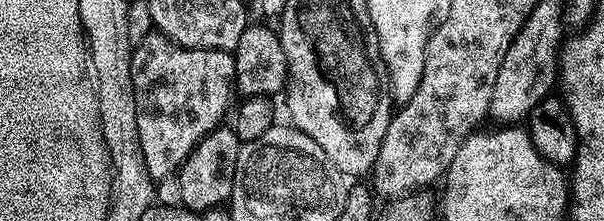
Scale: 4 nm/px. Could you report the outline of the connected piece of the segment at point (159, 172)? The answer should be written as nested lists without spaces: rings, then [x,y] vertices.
[[[152,31],[144,43],[133,46],[130,55],[132,91],[134,92],[134,131],[144,155],[144,167],[151,182],[158,183],[165,177],[173,178],[181,169],[188,155],[213,129],[227,120],[236,98],[234,80],[234,55],[225,49],[189,49],[157,31]]]

